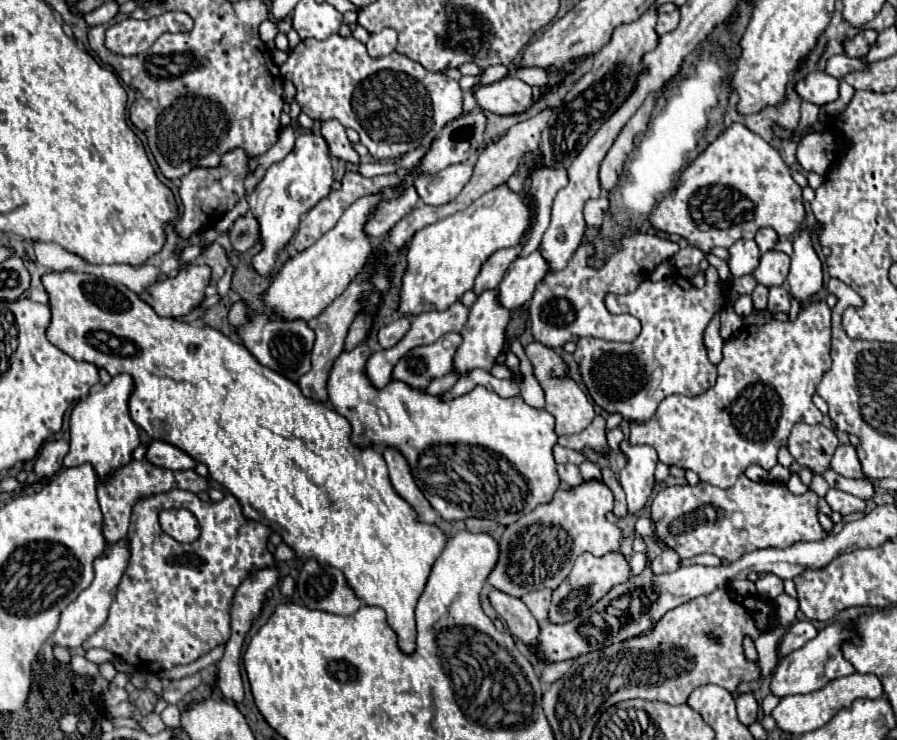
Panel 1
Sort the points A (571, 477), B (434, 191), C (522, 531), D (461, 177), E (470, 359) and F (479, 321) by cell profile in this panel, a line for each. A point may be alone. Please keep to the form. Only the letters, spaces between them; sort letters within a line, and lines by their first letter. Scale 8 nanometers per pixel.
A
B D
C
E F

